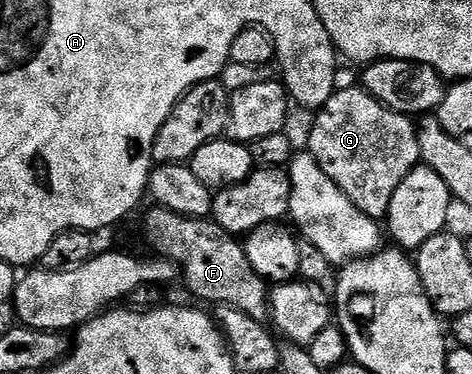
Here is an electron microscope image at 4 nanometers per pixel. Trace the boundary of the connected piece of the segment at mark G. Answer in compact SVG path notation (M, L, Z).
M360 85L354 87L338 86L333 96L323 105L321 110L312 116L313 128L309 131L308 154L315 157L315 161L343 189L347 201L355 205L367 217L381 221L386 218L391 209L391 197L395 197L395 189L421 163L419 153L419 137L417 136L417 123L410 116L395 113L387 105L383 105Z

